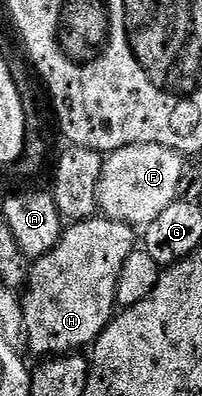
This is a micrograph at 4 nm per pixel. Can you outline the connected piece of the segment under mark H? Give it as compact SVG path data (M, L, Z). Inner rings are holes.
M103 217L73 222L60 236L55 249L31 264L26 290L22 295L24 308L22 331L23 334L28 334L29 349L36 355L44 355L40 357L59 357L91 348L114 318L114 312L118 307L116 301L118 277L122 273L122 265L126 265L126 257L130 257L130 253L137 250L137 247L137 232L127 223Z

